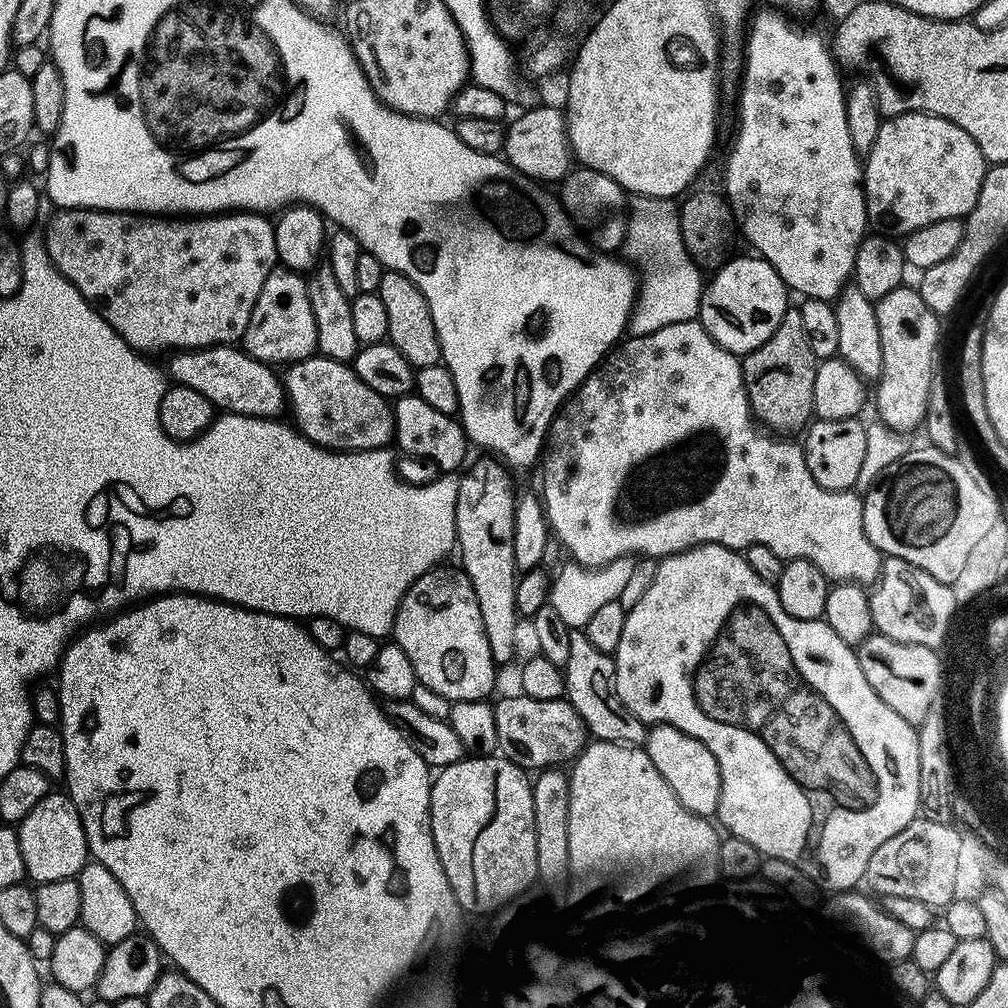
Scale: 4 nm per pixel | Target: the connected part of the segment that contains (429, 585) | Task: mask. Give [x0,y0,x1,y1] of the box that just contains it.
[391,566,498,702]

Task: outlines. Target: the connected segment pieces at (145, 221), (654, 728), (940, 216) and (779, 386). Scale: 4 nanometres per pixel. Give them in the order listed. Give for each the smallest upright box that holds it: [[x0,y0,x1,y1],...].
[[42,208,277,354],[642,724,722,817],[863,112,986,238],[742,307,817,434]]

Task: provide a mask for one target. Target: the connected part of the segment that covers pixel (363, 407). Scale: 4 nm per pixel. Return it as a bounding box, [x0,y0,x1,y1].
[283,354,395,452]

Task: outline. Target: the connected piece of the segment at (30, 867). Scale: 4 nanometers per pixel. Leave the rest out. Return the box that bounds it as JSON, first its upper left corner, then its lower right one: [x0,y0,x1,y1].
[18,794,90,884]

